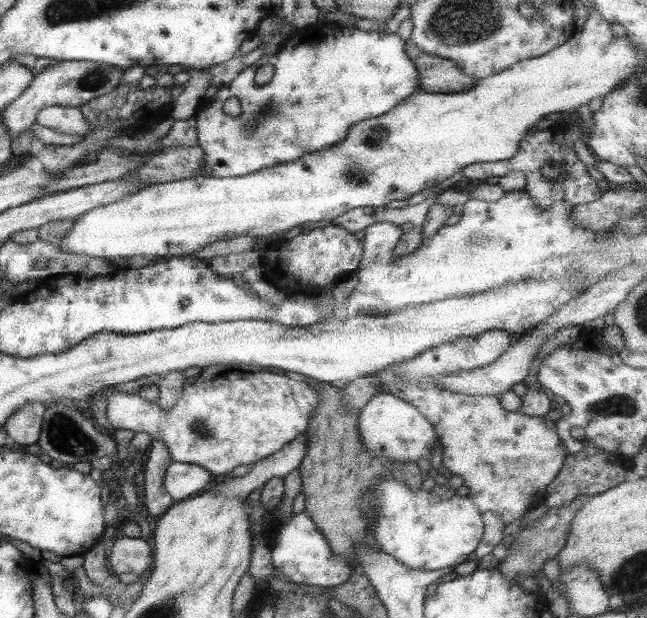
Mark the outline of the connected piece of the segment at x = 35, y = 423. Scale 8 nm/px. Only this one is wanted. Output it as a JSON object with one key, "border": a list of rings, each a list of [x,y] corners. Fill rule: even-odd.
{"border":[[[41,402],[26,404],[8,417],[3,429],[22,448],[36,444],[40,438],[42,419],[47,408],[48,406],[41,404]]]}

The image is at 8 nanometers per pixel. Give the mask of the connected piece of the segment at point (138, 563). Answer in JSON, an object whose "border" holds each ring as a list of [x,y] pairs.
{"border":[[[119,536],[111,543],[112,550],[110,550],[107,560],[113,575],[134,572],[143,578],[152,570],[152,563],[154,563],[153,546],[148,538],[144,540],[144,537]]]}

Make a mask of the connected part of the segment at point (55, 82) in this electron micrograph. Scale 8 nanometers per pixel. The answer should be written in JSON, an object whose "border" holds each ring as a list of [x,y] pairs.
{"border":[[[58,61],[48,65],[38,73],[30,86],[6,108],[2,110],[2,120],[9,134],[16,138],[26,133],[30,125],[36,123],[40,110],[48,106],[79,107],[93,98],[112,92],[120,84],[124,69],[110,64],[86,61]]]}

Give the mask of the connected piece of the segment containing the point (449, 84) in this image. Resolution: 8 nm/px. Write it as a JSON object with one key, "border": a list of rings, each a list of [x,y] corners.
{"border":[[[420,51],[413,61],[420,75],[419,90],[424,92],[451,94],[470,90],[476,84],[474,77],[462,73],[460,65],[450,59]]]}

